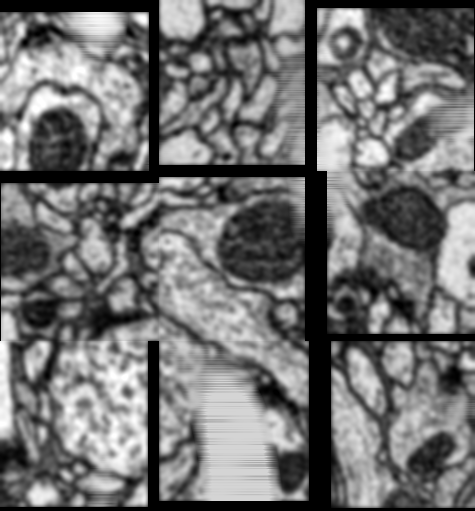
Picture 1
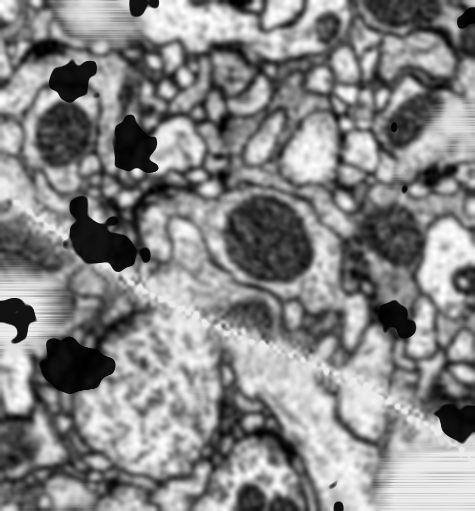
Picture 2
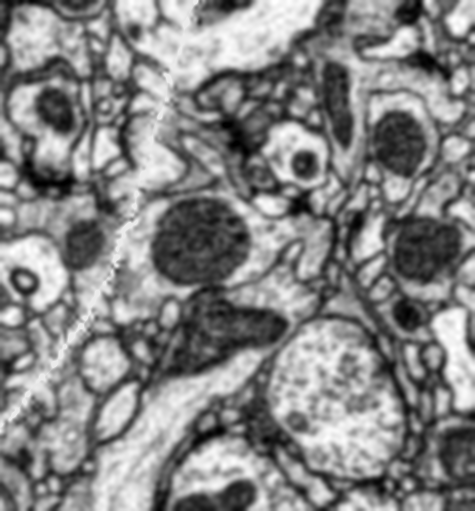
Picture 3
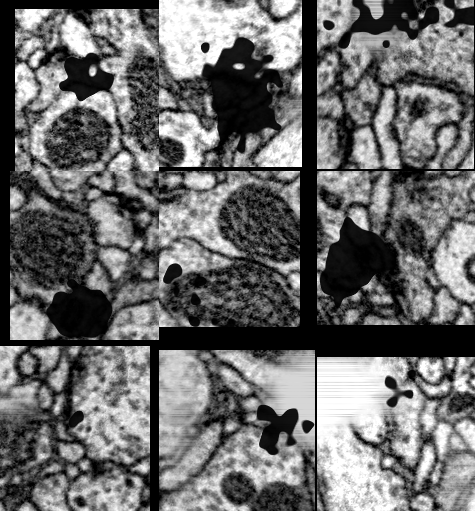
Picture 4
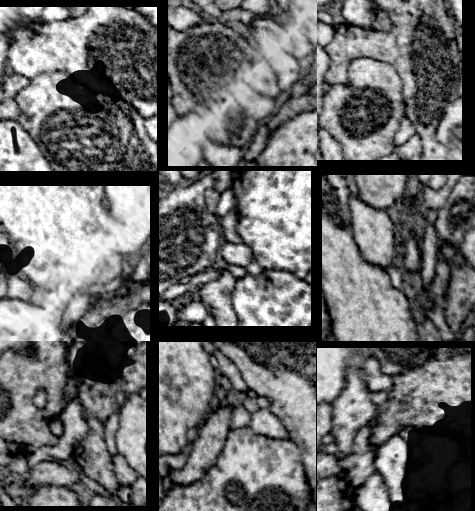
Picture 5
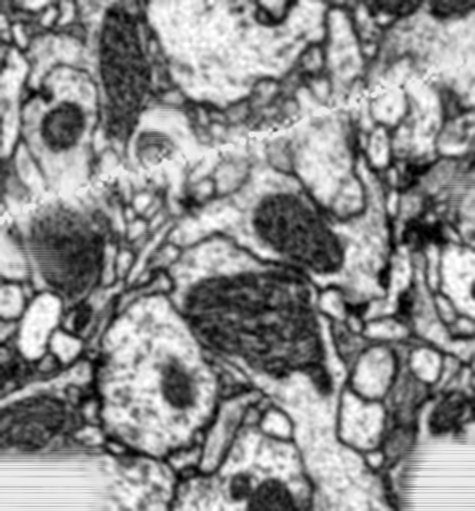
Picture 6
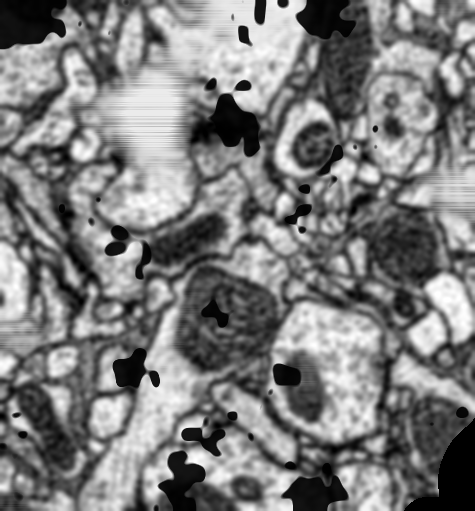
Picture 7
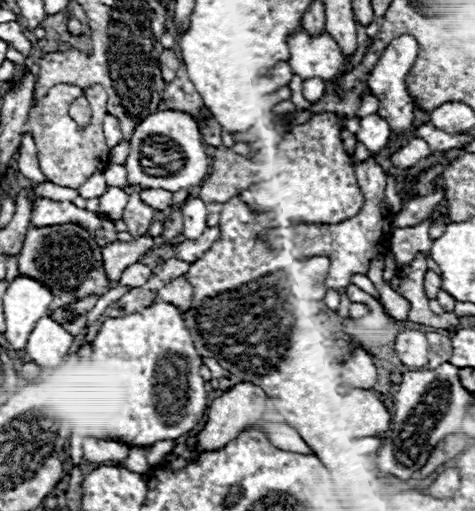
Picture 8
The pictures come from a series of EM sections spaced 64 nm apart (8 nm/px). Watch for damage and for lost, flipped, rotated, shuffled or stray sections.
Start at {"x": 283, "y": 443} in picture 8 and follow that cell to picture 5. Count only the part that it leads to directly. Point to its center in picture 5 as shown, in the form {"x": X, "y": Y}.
{"x": 264, "y": 422}

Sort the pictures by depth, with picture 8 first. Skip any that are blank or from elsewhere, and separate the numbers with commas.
8, 7, 6, 5, 4, 3, 2, 1

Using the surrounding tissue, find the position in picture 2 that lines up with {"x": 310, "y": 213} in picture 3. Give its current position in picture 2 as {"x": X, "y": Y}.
{"x": 165, "y": 195}

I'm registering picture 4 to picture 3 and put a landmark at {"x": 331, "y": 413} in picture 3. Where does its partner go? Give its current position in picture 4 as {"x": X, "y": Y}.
{"x": 140, "y": 403}

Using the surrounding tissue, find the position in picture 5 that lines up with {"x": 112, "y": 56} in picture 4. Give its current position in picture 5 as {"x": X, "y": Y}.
{"x": 399, "y": 33}

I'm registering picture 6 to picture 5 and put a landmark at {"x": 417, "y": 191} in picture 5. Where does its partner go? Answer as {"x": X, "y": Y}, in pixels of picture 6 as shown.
{"x": 413, "y": 382}

